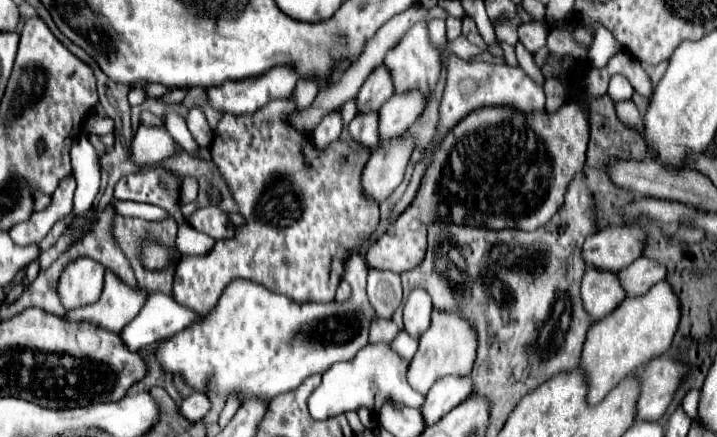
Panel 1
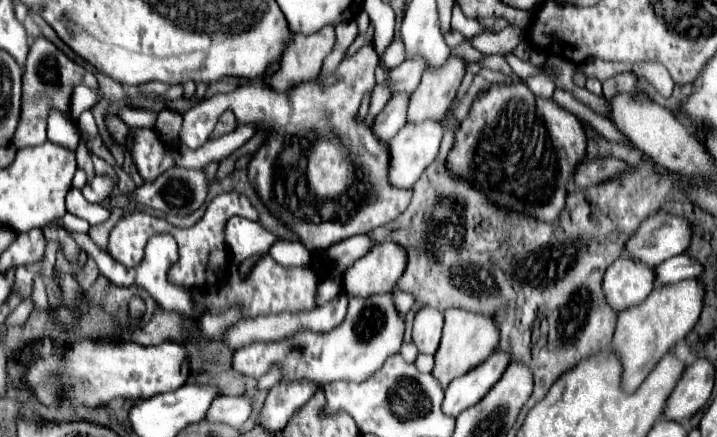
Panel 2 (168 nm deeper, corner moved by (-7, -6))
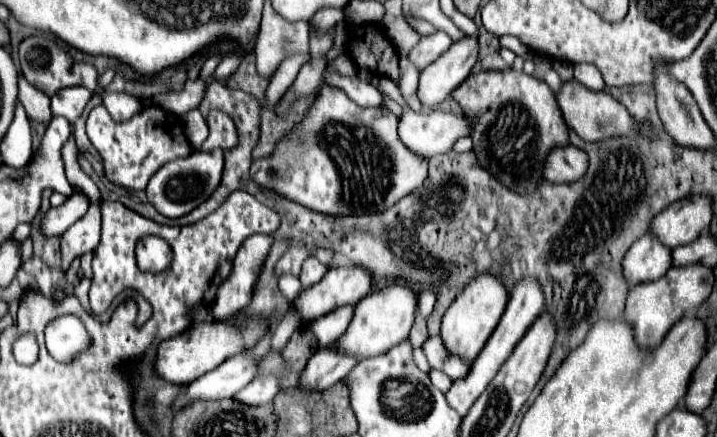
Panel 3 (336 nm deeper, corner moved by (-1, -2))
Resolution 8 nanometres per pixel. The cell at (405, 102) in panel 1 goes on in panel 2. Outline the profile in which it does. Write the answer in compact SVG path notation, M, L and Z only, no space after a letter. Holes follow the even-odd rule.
M454 54L444 62L444 66L426 70L420 86L410 96L408 120L414 124L422 120L440 120L456 98L464 74L466 60Z

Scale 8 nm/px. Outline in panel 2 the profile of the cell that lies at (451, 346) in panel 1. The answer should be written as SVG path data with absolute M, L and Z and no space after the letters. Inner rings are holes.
M450 308L444 314L444 334L440 348L434 356L436 366L434 366L434 376L440 380L442 388L446 388L454 378L464 376L478 364L482 364L498 346L500 340L500 328L490 314L478 314L478 312L468 312L460 308Z

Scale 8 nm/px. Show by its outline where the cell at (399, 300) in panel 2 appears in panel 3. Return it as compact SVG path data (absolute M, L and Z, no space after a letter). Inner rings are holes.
M434 290L420 292L420 294L418 294L418 314L422 314L422 316L426 318L426 316L432 312L434 302L436 302L436 292L434 292Z

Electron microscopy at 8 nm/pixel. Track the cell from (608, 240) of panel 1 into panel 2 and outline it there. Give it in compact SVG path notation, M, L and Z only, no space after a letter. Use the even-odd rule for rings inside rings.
M658 212L650 216L628 240L626 254L644 260L644 264L662 264L664 260L682 254L692 242L692 226L686 218Z

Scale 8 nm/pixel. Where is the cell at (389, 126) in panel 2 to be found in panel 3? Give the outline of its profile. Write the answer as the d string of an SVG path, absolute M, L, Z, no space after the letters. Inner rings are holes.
M400 58L400 80L398 80L398 90L402 98L410 98L416 92L418 86L418 70L408 62L408 58Z

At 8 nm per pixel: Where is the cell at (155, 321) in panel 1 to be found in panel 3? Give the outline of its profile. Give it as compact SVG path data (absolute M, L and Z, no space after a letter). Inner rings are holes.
M340 306L334 312L328 312L326 316L318 316L318 320L310 320L310 324L304 324L302 330L312 332L318 344L324 348L332 344L332 340L340 336L344 328L348 328L352 312L354 312L354 306Z

